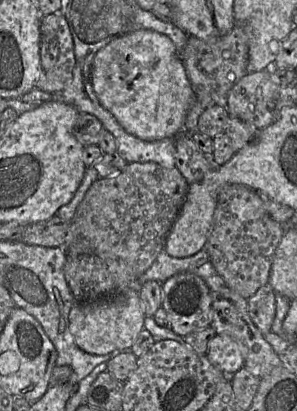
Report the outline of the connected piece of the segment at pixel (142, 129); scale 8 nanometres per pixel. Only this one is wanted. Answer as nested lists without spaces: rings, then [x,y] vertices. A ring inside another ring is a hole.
[[[137,30],[100,49],[92,62],[91,81],[101,103],[131,135],[155,141],[184,131],[188,111],[196,100],[184,63],[172,40],[153,30]]]

